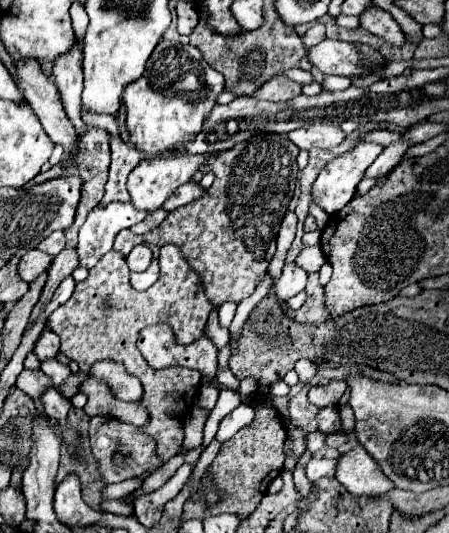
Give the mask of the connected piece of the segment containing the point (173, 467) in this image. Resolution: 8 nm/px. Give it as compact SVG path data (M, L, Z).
M182 448L176 456L172 456L160 470L156 470L156 472L152 472L152 476L150 478L146 478L144 480L144 486L142 488L138 488L138 490L134 490L134 496L142 496L142 494L146 494L146 492L154 492L154 490L158 490L182 464L184 464L184 458L186 458L186 454L188 454L188 450L186 448Z

